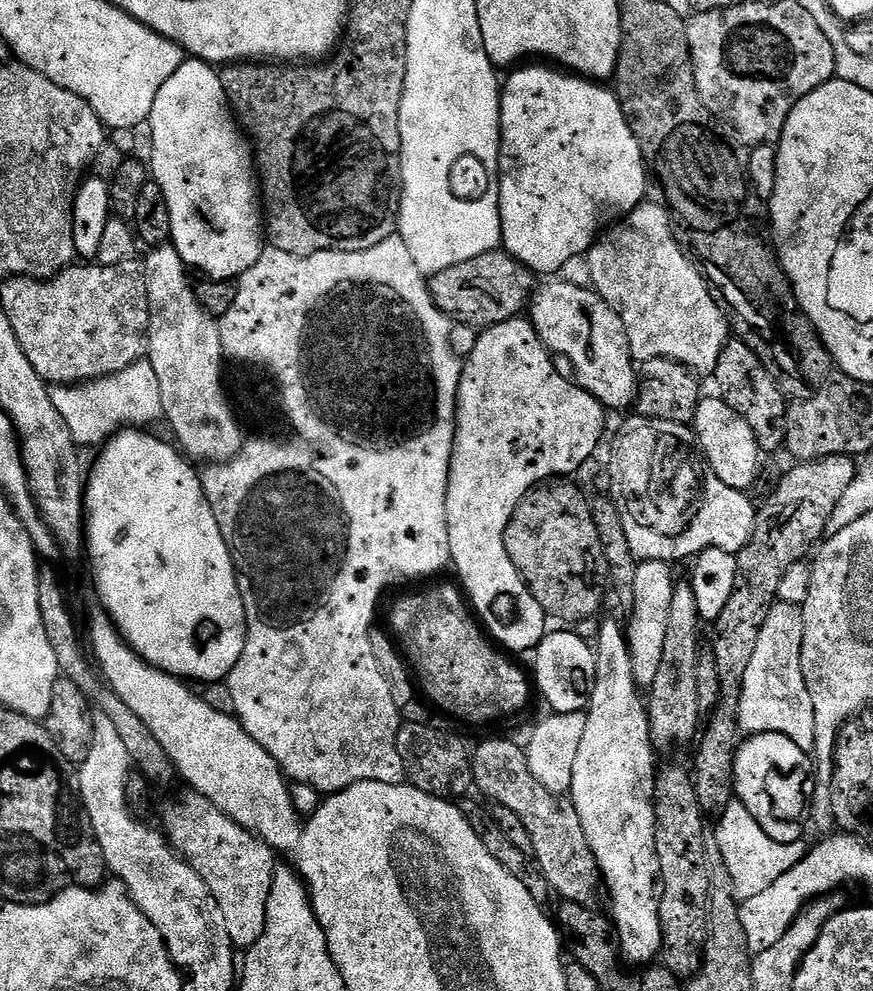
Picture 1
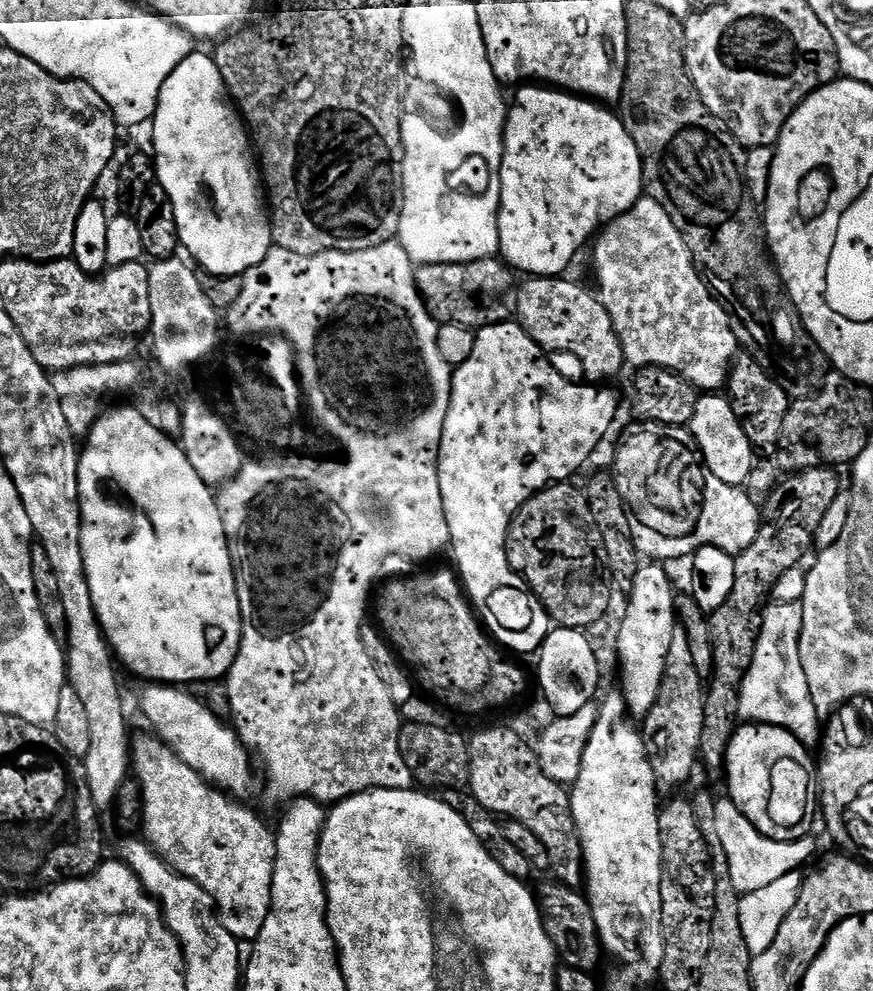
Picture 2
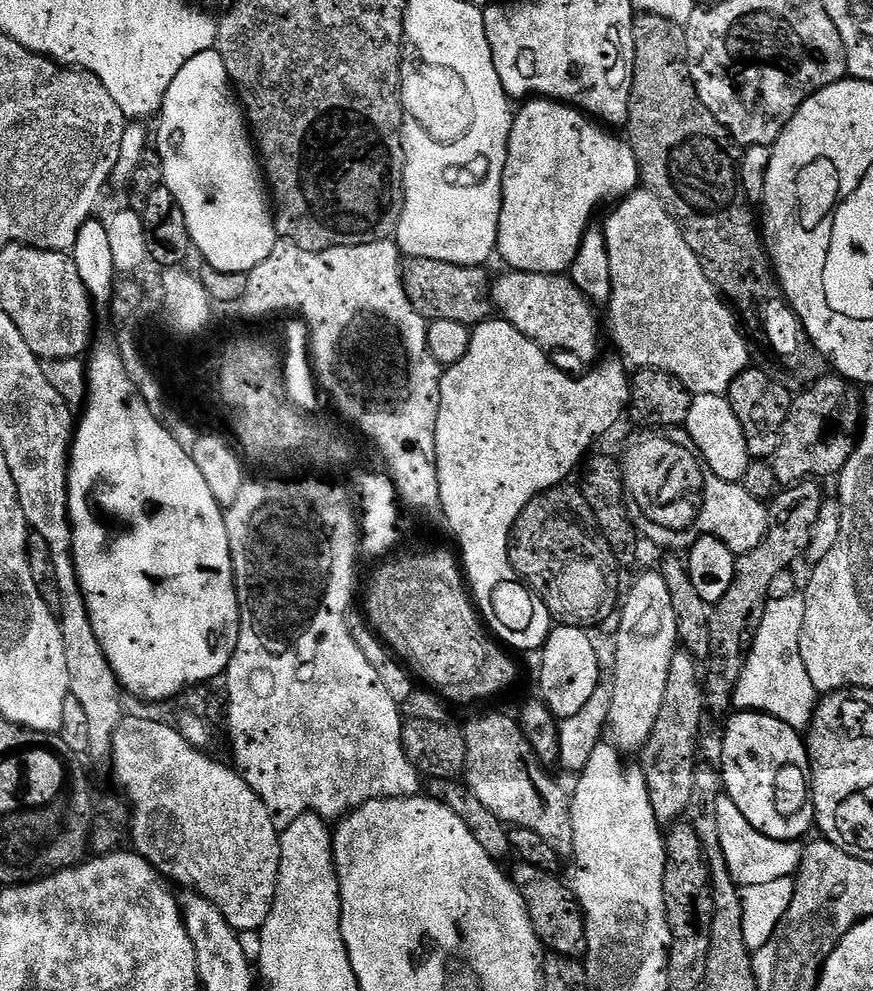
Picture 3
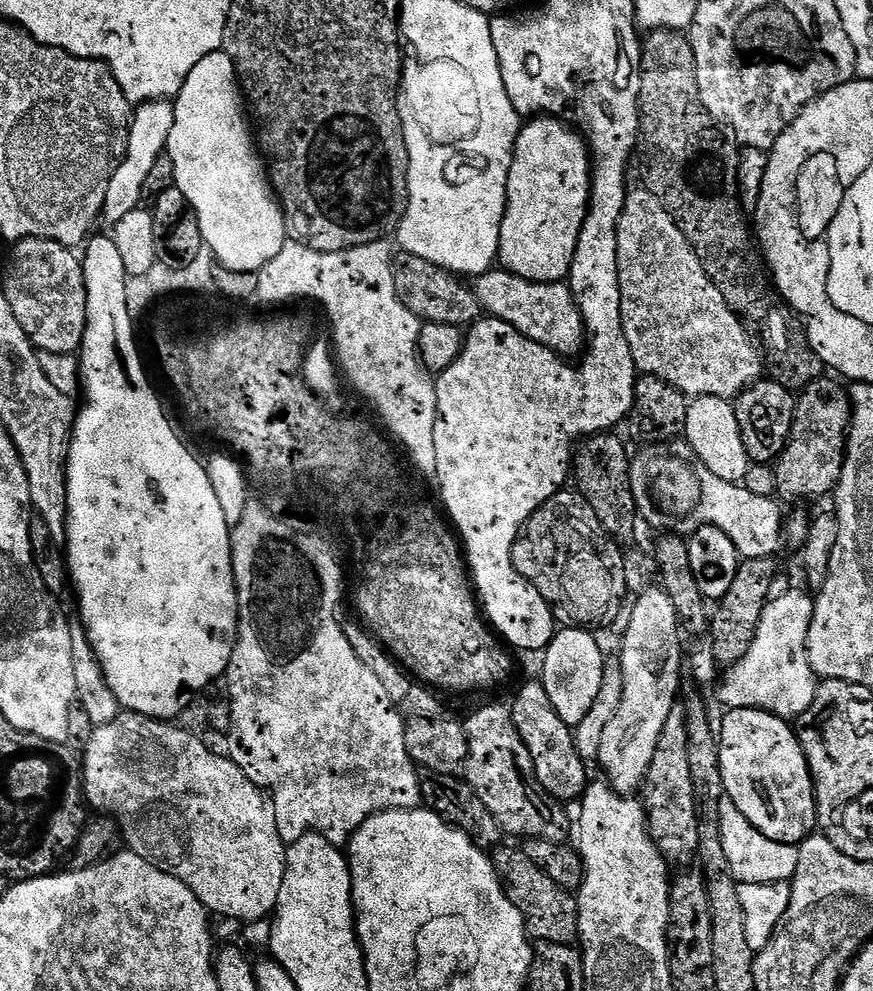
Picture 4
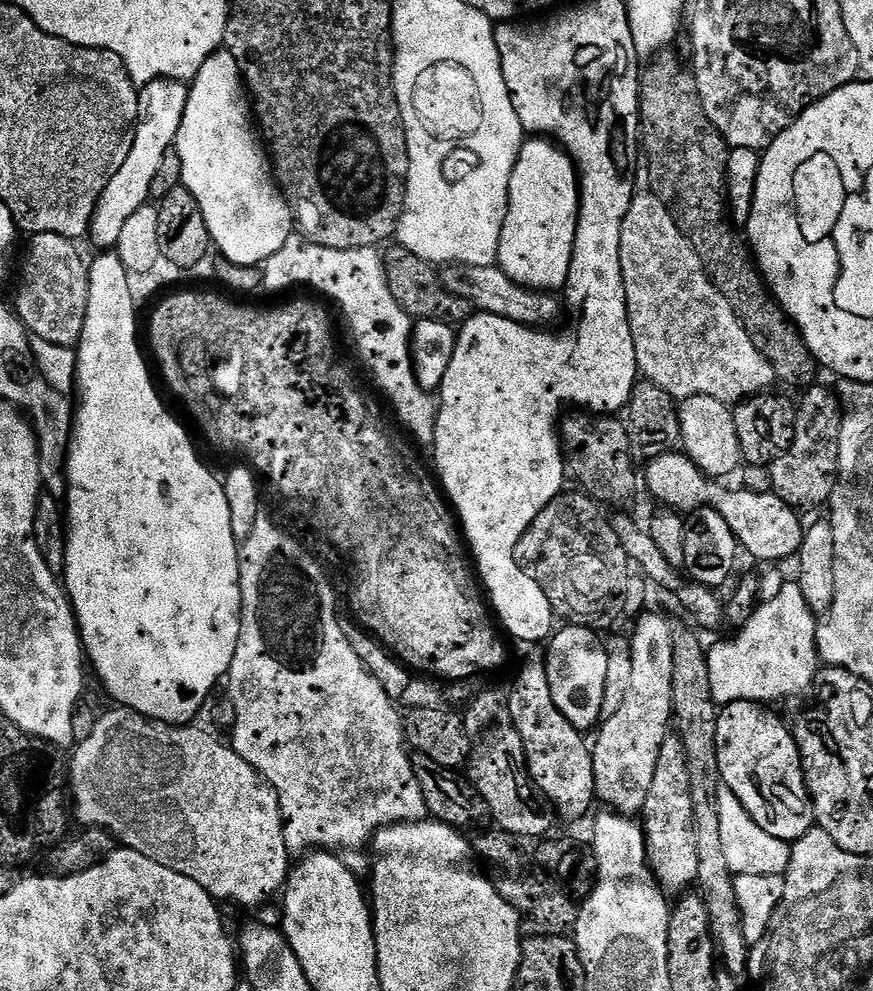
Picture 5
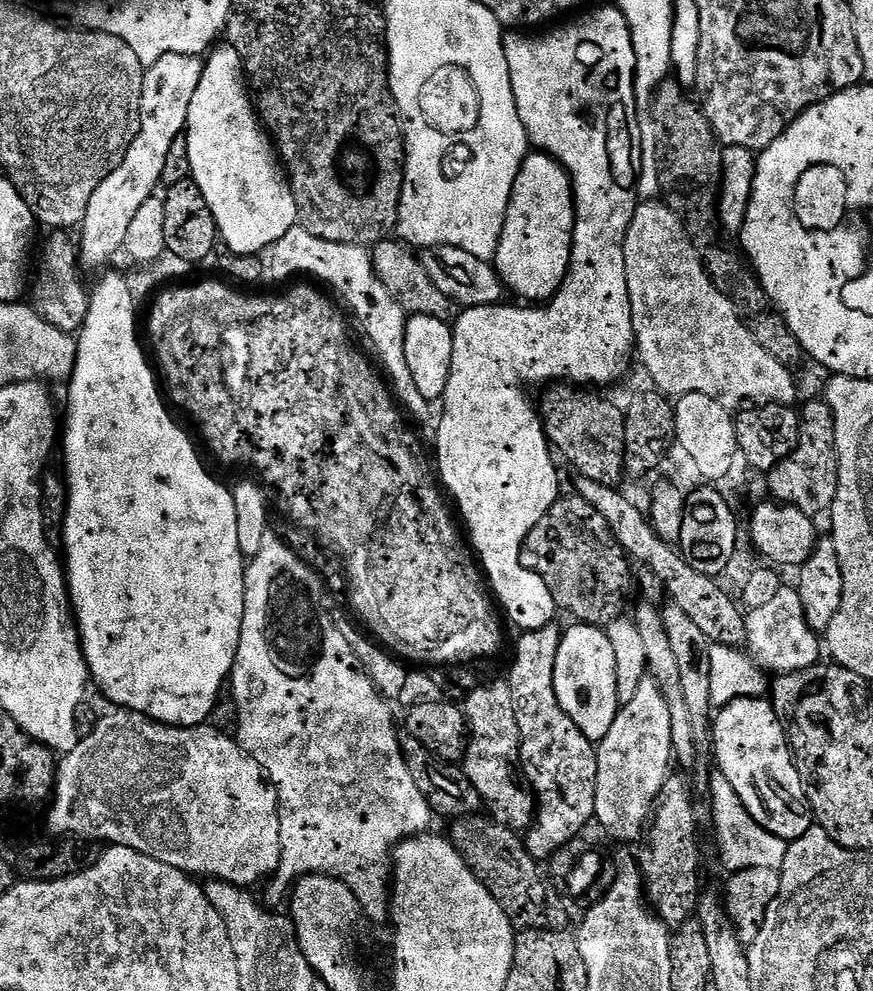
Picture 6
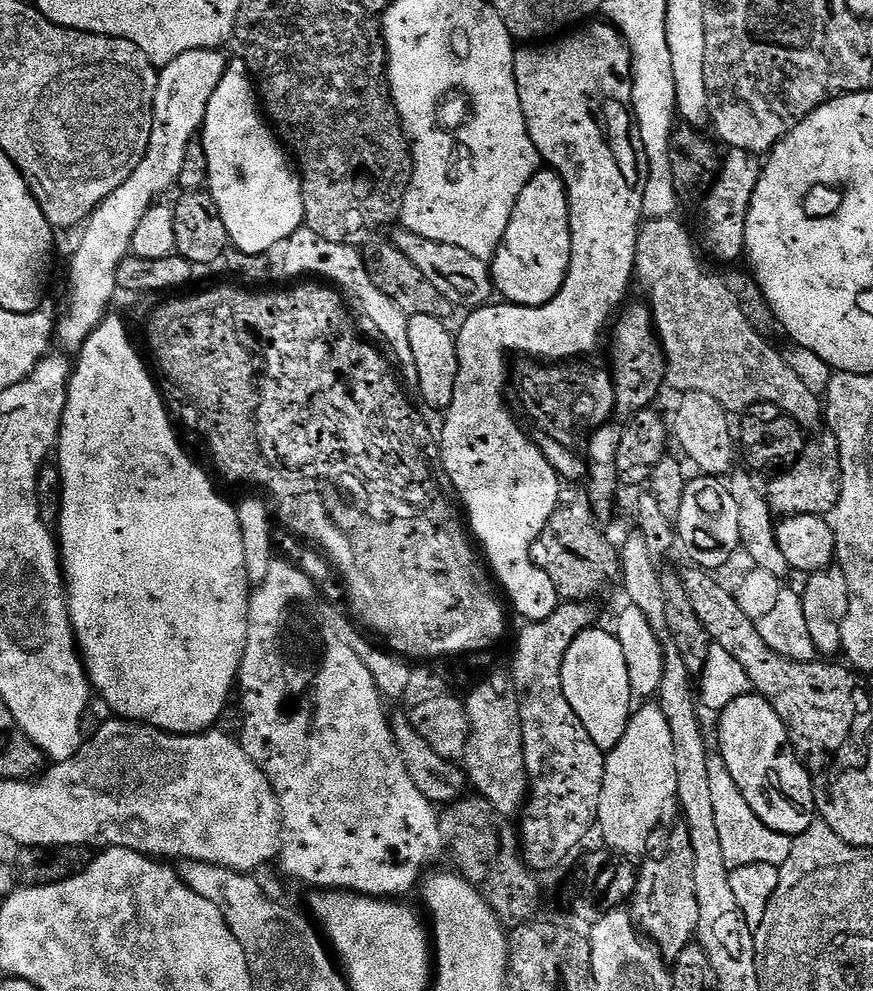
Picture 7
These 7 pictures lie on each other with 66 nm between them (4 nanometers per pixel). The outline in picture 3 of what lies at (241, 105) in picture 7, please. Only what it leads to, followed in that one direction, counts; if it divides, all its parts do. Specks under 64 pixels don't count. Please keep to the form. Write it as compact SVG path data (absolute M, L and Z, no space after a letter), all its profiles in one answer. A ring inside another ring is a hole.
M219 52L194 54L194 58L178 70L174 82L170 82L170 90L164 95L159 120L156 132L154 128L154 148L156 144L160 151L160 168L164 171L162 184L180 204L193 249L204 255L203 263L209 268L223 272L251 272L254 266L270 258L277 246L276 221L244 109L230 95L226 62L222 62Z

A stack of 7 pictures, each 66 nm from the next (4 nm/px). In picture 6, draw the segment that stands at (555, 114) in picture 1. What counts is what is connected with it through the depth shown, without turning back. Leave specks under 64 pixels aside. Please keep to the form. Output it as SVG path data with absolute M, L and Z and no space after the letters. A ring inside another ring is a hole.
M533 151L522 162L506 210L506 222L498 242L494 267L509 293L517 292L524 302L547 302L562 286L572 261L572 231L576 225L576 202L568 172L547 152Z

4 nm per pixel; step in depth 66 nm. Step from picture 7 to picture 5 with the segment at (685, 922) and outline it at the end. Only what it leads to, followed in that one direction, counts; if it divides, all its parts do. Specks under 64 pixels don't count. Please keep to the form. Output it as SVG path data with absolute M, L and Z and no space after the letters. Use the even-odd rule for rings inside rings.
M670 734L663 740L657 769L650 790L647 791L640 818L644 829L648 863L664 895L668 898L685 895L697 880L698 845L694 833L690 774L687 773L685 747L682 746L679 735Z

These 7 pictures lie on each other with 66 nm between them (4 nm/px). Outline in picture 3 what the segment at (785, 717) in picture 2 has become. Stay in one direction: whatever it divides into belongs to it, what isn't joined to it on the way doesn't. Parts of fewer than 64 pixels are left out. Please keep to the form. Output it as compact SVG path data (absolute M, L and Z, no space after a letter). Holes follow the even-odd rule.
M803 595L769 600L765 604L762 626L758 626L756 641L748 651L748 661L732 699L737 709L764 712L767 716L786 722L791 728L807 729L816 712L818 693L814 682L810 682L810 674L806 674L806 662L802 662L800 639L805 618L806 602Z

